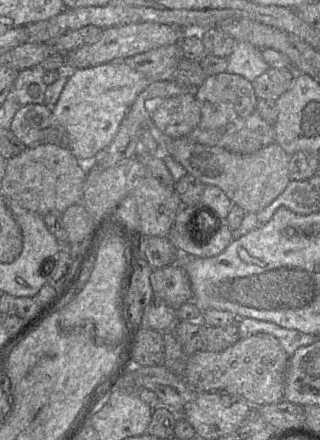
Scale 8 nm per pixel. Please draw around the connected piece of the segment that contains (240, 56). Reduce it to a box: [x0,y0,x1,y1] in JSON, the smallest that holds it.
[226,41,269,82]

